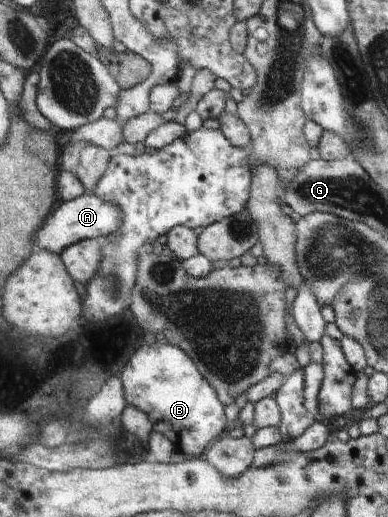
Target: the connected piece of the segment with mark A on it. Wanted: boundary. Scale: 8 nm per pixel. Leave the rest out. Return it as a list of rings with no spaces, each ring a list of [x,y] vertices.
[[[84,192],[77,198],[61,201],[54,213],[41,223],[37,234],[34,234],[34,247],[40,252],[61,255],[68,247],[88,238],[102,240],[107,235],[117,232],[121,226],[121,212],[115,206],[100,199],[92,192]]]

